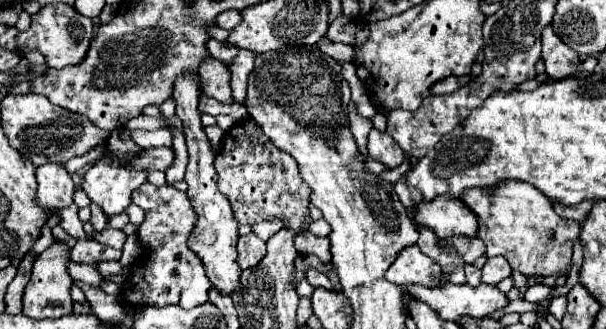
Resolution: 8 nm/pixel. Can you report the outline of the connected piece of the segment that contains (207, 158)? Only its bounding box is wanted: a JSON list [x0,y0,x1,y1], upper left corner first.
[174,76,242,294]

